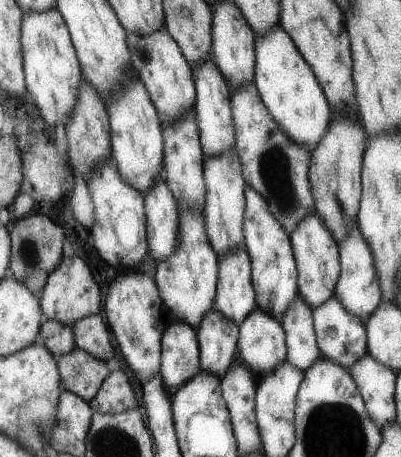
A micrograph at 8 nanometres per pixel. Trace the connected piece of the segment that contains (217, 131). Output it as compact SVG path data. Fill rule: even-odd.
M212 58L206 59L197 66L192 66L192 75L195 89L195 100L192 107L198 130L199 144L204 159L213 158L235 144L231 107L229 102L230 87L223 75L218 71Z

